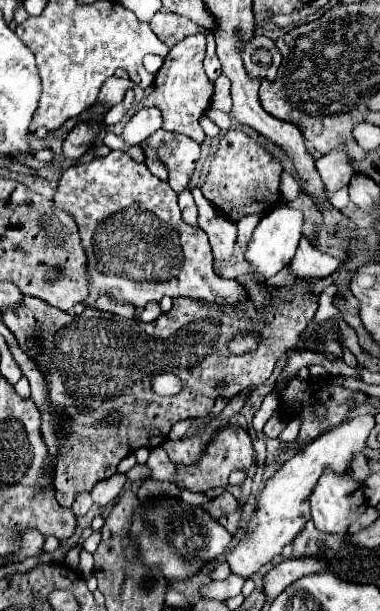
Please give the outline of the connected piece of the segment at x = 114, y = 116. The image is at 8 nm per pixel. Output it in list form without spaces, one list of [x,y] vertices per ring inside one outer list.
[[[130,90],[130,94],[128,94],[128,92],[124,94],[124,100],[122,100],[122,102],[114,104],[114,106],[108,110],[108,114],[104,116],[104,122],[106,122],[106,124],[116,124],[116,122],[120,122],[120,120],[126,116],[126,112],[130,110],[132,100],[134,100],[134,92]]]

